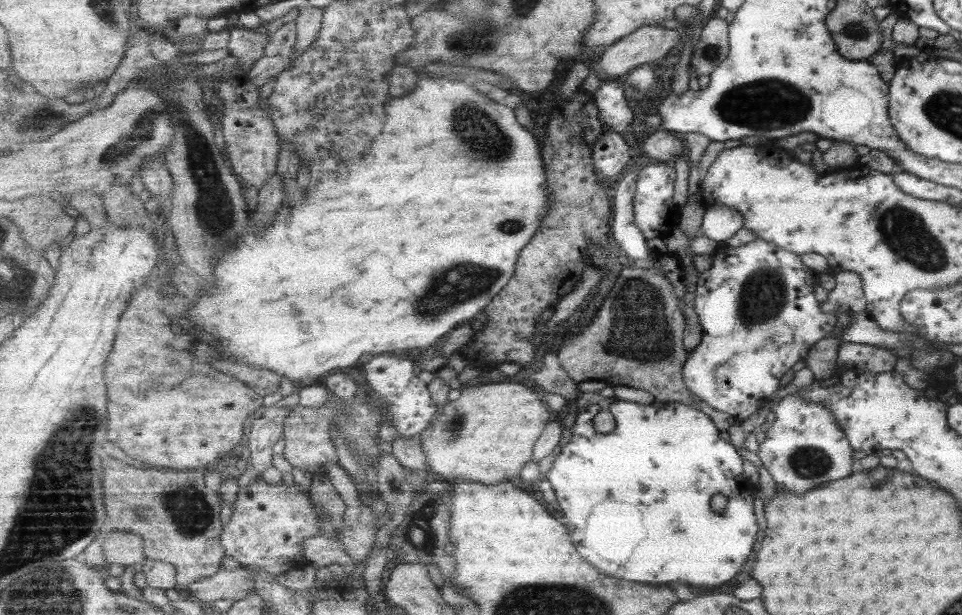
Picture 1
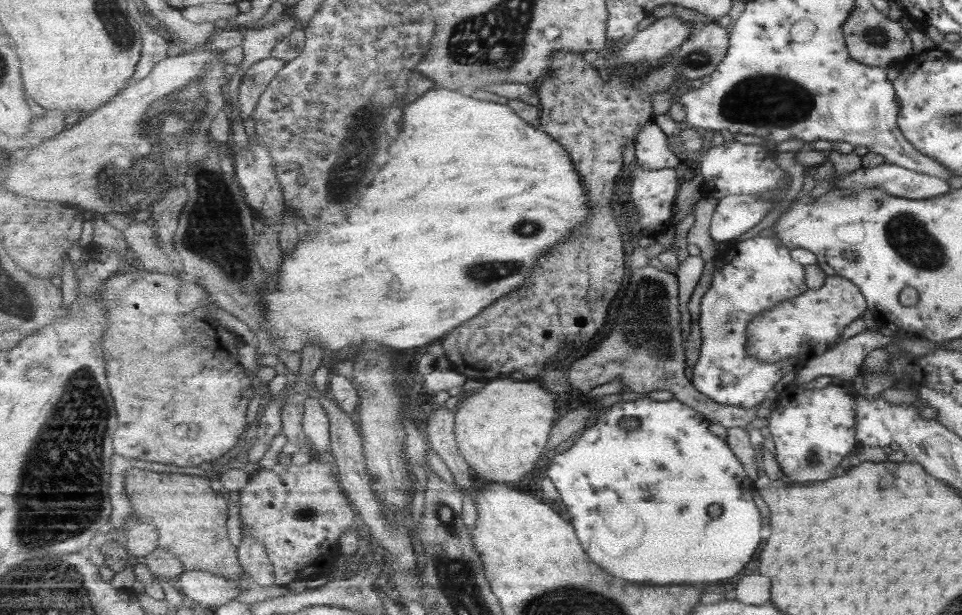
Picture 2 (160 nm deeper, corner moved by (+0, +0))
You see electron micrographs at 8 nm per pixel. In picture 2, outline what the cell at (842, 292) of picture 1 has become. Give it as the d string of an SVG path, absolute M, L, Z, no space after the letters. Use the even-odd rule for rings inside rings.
M826 276L823 284L817 290L808 289L792 299L777 303L776 306L764 308L758 312L751 323L748 324L748 351L756 356L757 360L764 362L777 362L784 359L799 357L801 362L819 356L834 344L839 336L844 336L846 326L856 318L862 316L866 310L864 296L850 281L840 276Z

